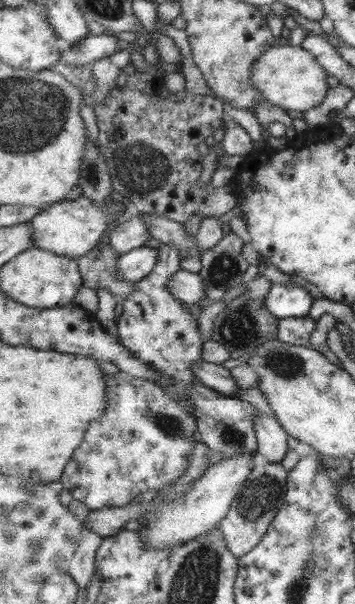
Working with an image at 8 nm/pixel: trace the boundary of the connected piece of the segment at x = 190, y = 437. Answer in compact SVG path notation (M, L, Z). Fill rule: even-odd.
M121 372L106 375L106 396L106 412L101 419L90 422L90 427L82 436L82 443L74 449L61 481L72 499L85 504L90 510L121 508L129 504L139 493L154 492L183 476L189 464L191 448L197 441L194 436L194 419L175 401L171 401L171 397L151 380L139 379Z

